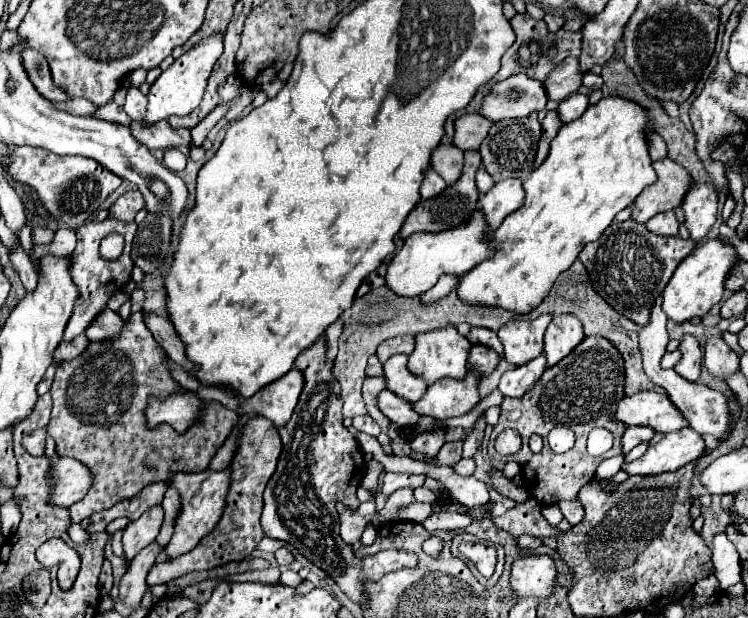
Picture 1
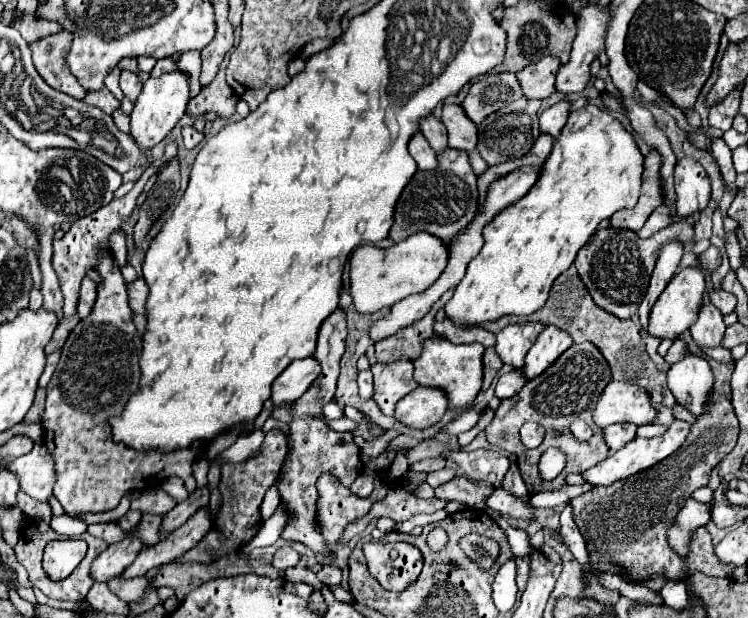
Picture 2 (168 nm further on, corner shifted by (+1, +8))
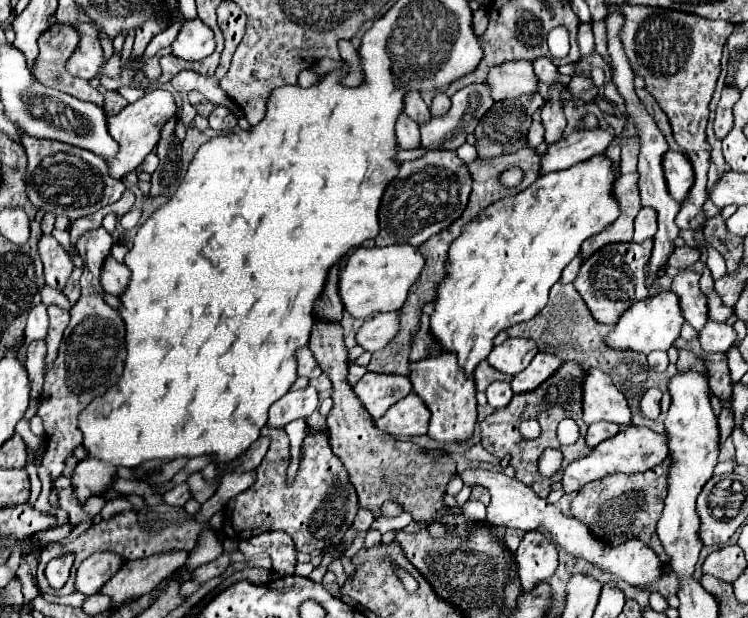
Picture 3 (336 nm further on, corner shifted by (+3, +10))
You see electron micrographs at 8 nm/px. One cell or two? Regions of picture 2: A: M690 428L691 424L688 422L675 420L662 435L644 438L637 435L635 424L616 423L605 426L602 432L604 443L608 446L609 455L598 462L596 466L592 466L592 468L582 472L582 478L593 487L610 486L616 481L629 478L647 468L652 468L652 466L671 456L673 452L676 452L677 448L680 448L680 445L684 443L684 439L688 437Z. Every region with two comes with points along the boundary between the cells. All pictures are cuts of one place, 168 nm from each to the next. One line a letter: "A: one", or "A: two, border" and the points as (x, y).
A: two, border (636, 435), (622, 445), (609, 455)

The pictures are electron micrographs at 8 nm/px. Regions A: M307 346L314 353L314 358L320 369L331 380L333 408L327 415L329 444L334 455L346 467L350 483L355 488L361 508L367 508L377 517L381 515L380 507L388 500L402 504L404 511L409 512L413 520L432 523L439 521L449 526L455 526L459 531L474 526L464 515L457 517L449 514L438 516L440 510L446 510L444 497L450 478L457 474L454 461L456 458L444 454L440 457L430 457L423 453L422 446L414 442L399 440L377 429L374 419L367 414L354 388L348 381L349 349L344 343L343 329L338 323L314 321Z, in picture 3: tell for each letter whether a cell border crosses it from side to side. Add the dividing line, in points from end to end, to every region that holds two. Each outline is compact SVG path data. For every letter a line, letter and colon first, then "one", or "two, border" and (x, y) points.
A: one

